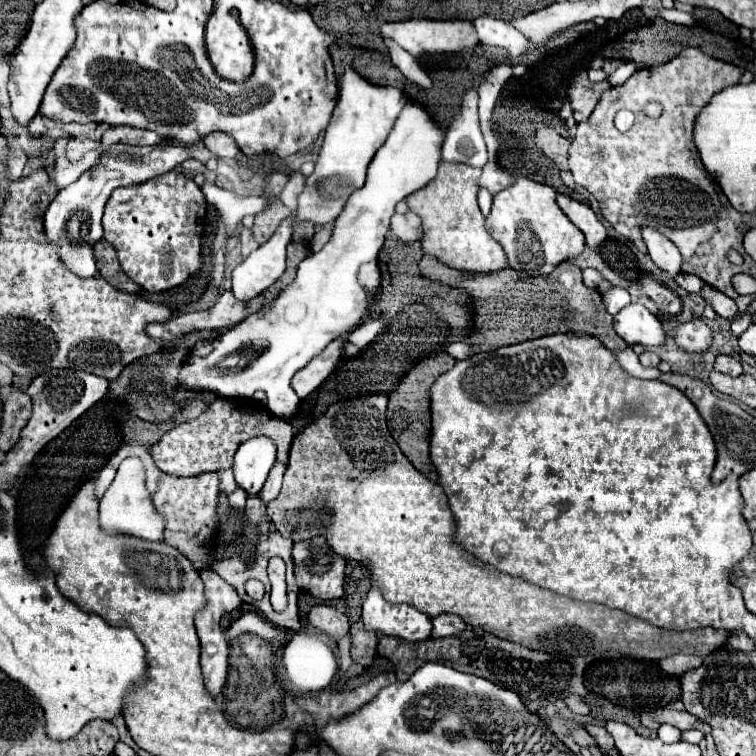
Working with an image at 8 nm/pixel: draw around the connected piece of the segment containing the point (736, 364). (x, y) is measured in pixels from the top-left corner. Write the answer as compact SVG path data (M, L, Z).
M718 355L714 362L714 369L720 371L720 373L726 373L726 375L732 375L732 377L742 375L742 365L740 365L740 361L736 361L736 359L730 357L730 355Z

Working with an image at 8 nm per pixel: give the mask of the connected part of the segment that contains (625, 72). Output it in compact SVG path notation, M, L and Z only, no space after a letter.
M622 61L620 67L608 77L608 81L610 81L612 85L622 85L628 77L632 77L634 71L636 71L636 65L634 65L632 61Z

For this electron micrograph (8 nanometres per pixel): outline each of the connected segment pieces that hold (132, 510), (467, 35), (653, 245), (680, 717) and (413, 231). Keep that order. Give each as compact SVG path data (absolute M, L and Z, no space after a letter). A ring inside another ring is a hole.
M128 457L120 463L112 485L100 499L100 527L108 535L134 535L146 541L162 541L164 519L156 515L150 493L144 485L144 467L138 457Z
M410 19L410 21L396 21L396 23L384 23L380 27L380 35L394 41L402 49L406 49L416 59L422 55L434 55L434 53L458 53L464 49L472 49L478 43L476 29L472 21L432 21L432 19Z
M648 225L642 227L642 239L648 247L648 255L652 257L652 261L670 277L676 277L680 273L680 263L682 263L682 255L678 247L660 231Z
M662 709L662 711L656 711L654 715L656 721L660 723L670 723L674 727L678 727L680 731L686 731L686 729L702 729L702 731L710 731L710 727L706 723L702 723L700 719L696 719L692 713L688 711L676 711L676 709Z
M412 211L404 213L404 215L394 215L392 217L392 225L390 225L392 233L404 241L404 243L412 243L418 241L422 237L422 227L420 227L420 217Z

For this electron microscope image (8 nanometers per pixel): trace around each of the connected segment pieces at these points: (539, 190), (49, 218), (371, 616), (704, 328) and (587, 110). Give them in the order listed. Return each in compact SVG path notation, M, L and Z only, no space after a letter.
M520 175L512 187L494 195L490 215L486 217L486 229L504 247L508 265L528 275L548 275L566 259L580 255L586 247L584 233L564 215L556 203L556 189L536 183Z
M166 145L166 147L156 147L152 153L142 155L138 163L130 161L128 155L102 155L100 161L90 167L76 183L68 185L64 191L56 195L56 199L48 205L46 215L44 215L44 231L48 237L48 243L56 249L60 261L76 275L82 279L98 277L96 269L96 257L94 257L94 245L102 239L102 211L106 205L108 195L116 187L126 187L132 183L140 183L146 179L152 179L156 175L172 171L178 163L186 161L192 157L192 147L190 145Z
M372 587L362 603L362 623L368 631L380 631L387 636L406 641L424 641L430 637L432 621L408 603L388 603L380 589Z
M690 319L686 323L680 323L674 329L674 341L678 347L682 347L686 353L700 353L708 351L714 339L714 331L706 325L704 319Z
M580 71L580 75L576 75L576 79L568 91L568 97L574 107L574 119L578 123L586 121L590 117L590 113L594 111L594 107L598 105L602 93L608 91L610 87L612 85L606 79L600 83L590 83L588 75L584 71Z

